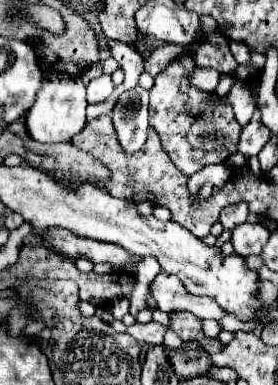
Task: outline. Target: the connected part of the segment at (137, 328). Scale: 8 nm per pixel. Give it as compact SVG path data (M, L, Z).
M149 321L149 323L145 323L145 325L135 323L135 325L127 327L126 333L129 333L135 341L147 343L149 347L153 347L153 345L161 345L161 343L163 343L165 327L159 325L159 323L155 323L155 321Z

